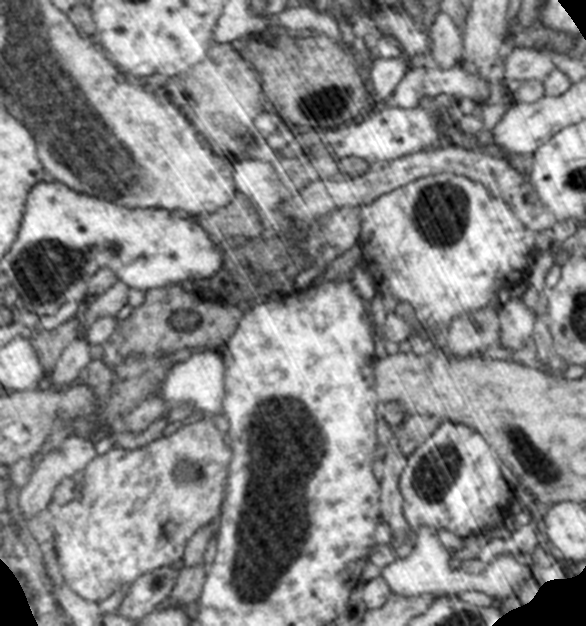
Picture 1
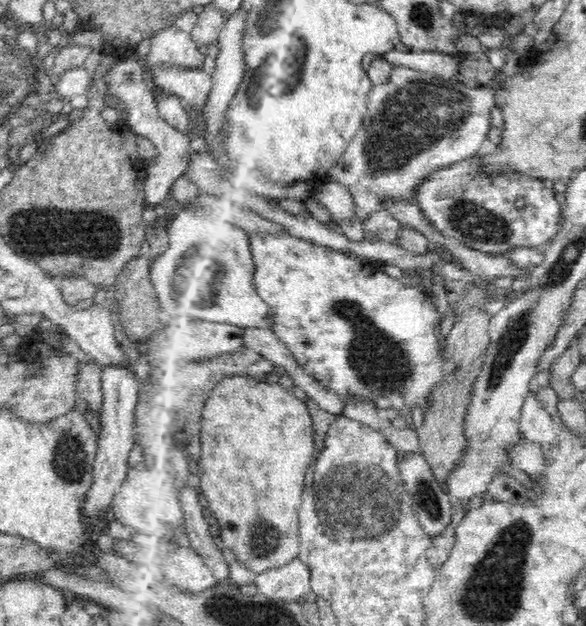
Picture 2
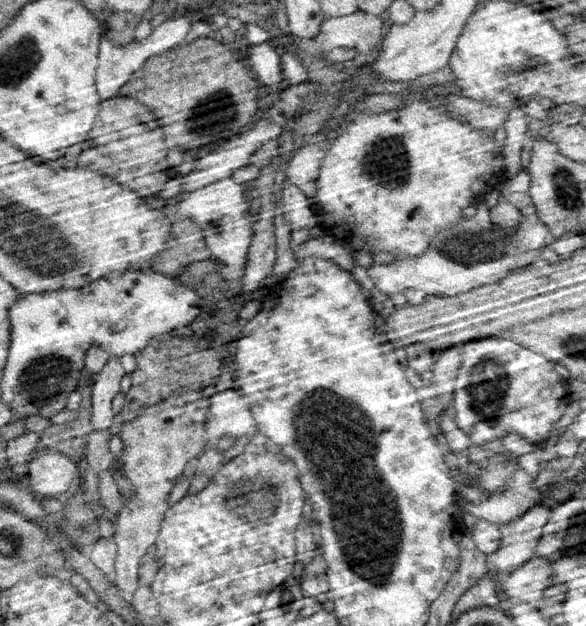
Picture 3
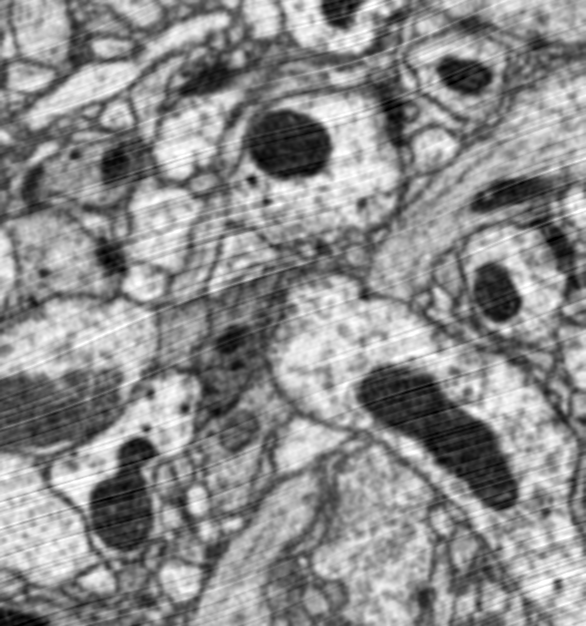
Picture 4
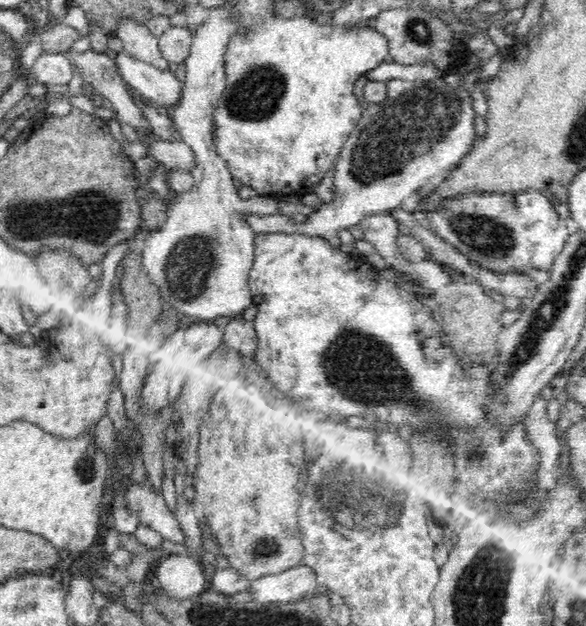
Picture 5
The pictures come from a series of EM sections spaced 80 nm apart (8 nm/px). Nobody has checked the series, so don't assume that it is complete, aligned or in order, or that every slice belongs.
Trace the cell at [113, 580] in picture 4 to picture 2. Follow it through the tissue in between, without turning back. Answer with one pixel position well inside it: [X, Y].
[78, 625]

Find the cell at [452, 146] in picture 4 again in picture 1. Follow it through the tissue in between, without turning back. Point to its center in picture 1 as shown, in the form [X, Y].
[517, 320]

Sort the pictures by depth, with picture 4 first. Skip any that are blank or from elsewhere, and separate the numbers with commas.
4, 1, 3, 5, 2

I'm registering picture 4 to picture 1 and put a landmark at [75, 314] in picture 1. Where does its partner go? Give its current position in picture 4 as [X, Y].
[171, 510]

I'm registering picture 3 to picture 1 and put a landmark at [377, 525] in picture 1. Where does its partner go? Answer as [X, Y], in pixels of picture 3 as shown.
[455, 475]

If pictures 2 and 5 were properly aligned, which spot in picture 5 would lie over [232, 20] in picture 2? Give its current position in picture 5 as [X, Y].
[202, 35]

